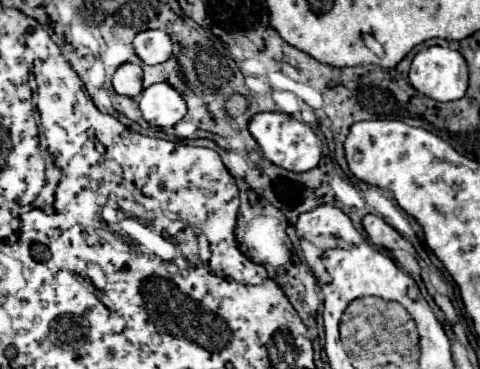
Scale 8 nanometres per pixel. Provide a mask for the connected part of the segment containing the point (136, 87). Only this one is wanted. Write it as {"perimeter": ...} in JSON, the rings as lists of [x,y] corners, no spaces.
{"perimeter":[[[122,64],[112,78],[112,86],[122,96],[138,96],[142,92],[142,68],[138,64]]]}

